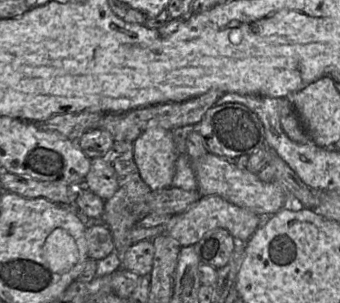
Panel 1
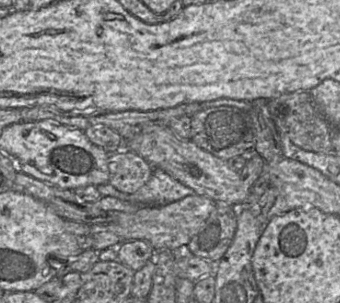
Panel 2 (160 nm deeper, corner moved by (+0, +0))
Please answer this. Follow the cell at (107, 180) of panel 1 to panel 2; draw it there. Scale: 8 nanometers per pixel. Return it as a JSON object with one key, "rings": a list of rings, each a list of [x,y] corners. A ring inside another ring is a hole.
{"rings":[[[129,149],[109,154],[108,169],[108,184],[127,194],[141,189],[153,173],[153,168],[148,162]]]}

